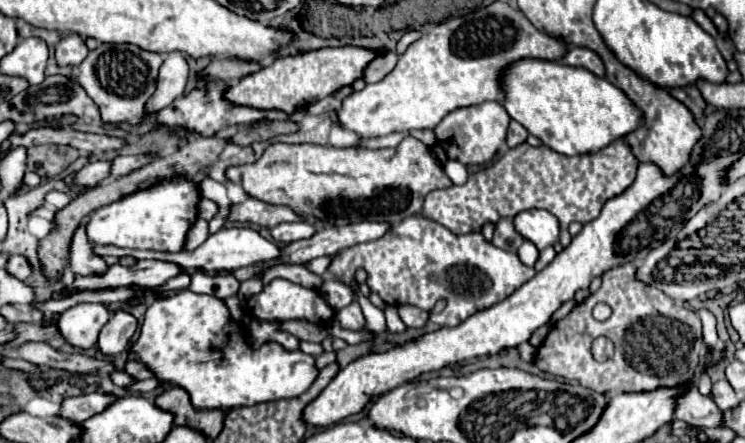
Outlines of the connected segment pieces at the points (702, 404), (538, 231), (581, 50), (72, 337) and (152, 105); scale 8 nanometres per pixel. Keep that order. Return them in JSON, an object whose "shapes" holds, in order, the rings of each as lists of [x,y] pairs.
{"shapes":[[[[697,389],[687,393],[687,399],[679,401],[675,417],[693,427],[723,427],[723,411],[709,397],[703,397]]],[[[529,209],[527,213],[519,213],[519,217],[515,217],[515,229],[527,241],[535,243],[539,251],[559,243],[559,219],[545,209]]],[[[571,47],[567,51],[567,57],[563,57],[561,63],[571,65],[571,67],[583,67],[597,77],[605,77],[605,67],[603,67],[601,57],[595,51],[585,49],[585,47]]],[[[79,303],[61,315],[59,329],[67,343],[89,349],[97,343],[97,335],[109,321],[109,315],[107,305],[103,303]]],[[[173,51],[165,55],[165,61],[159,69],[159,79],[157,79],[157,91],[153,93],[151,101],[147,101],[147,111],[159,111],[167,107],[173,99],[183,95],[185,85],[187,85],[187,61],[183,53]]]]}

